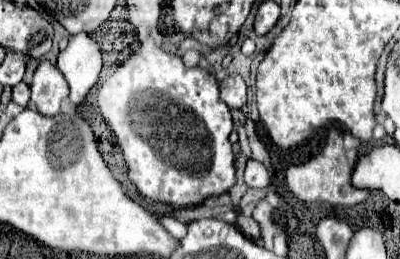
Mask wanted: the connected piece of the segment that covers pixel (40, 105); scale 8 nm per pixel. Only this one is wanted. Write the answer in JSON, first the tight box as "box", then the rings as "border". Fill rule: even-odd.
{"box":[27,61,69,117],"border":[[[41,61],[33,75],[31,99],[27,103],[27,109],[33,109],[47,117],[53,117],[59,113],[61,101],[67,95],[69,95],[69,87],[67,87],[61,71],[53,63]]]}

